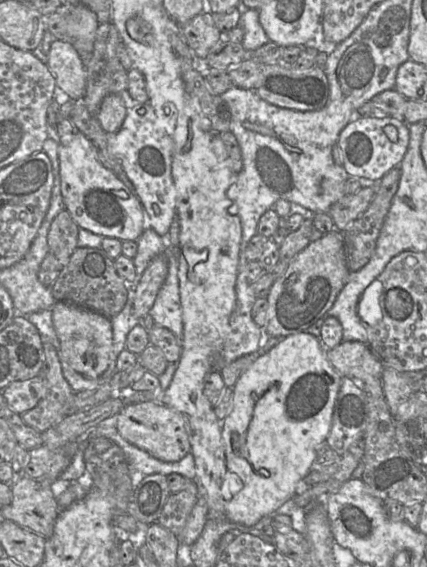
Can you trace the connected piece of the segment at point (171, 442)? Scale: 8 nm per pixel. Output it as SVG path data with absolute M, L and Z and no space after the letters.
M154 402L127 405L117 416L116 428L131 444L165 462L178 462L191 452L191 444L181 413Z

